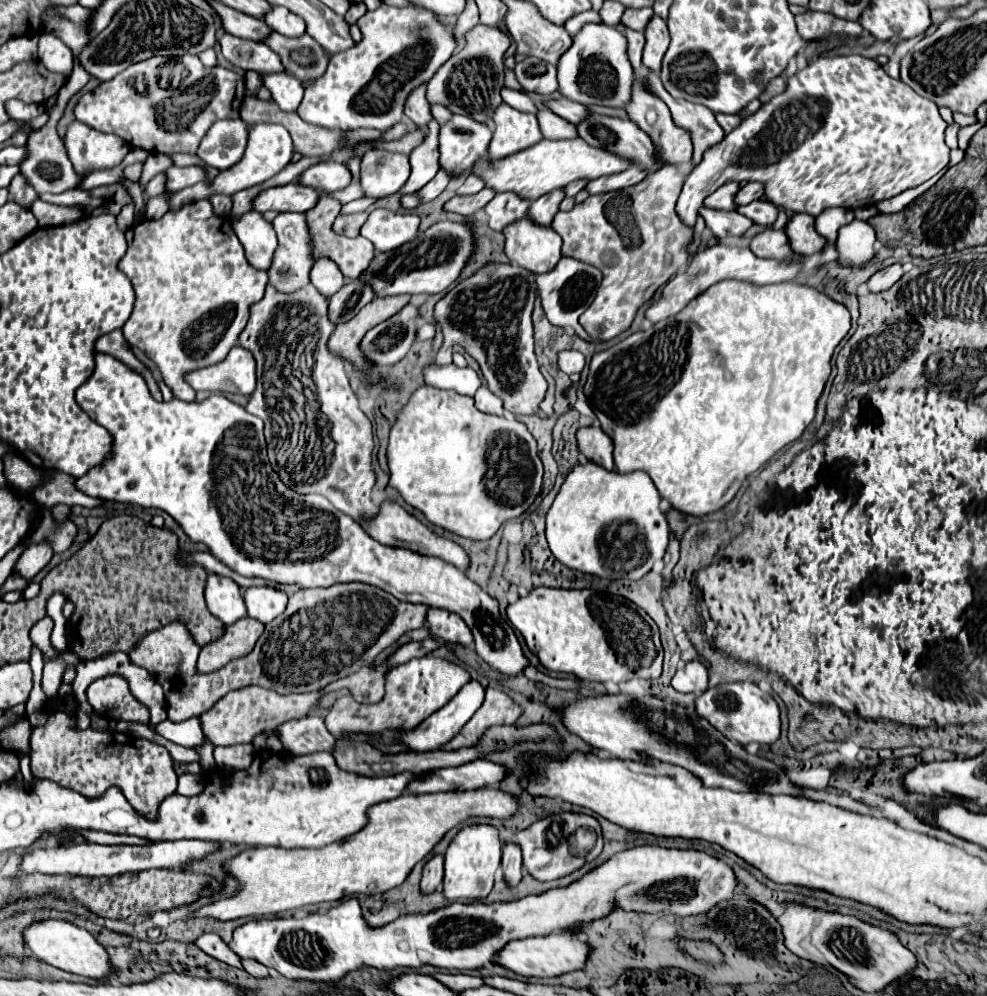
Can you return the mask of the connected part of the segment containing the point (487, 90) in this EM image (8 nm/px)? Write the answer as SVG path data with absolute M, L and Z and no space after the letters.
M478 24L466 32L466 46L454 54L428 82L428 100L430 104L444 104L454 114L468 114L478 122L484 122L492 128L492 114L502 102L500 88L504 86L504 52L510 48L512 40L506 32L494 26Z

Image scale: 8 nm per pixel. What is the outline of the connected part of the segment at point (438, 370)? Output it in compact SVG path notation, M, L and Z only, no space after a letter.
M430 364L424 366L422 370L426 384L436 386L436 388L450 388L456 390L460 394L468 394L472 396L476 392L476 388L482 384L480 376L472 370L472 368L458 368L456 364L448 364L448 366L438 366L438 364Z

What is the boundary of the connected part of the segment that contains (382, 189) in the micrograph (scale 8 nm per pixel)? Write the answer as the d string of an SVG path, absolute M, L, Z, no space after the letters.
M372 149L360 162L360 186L370 198L384 198L398 192L410 176L409 157Z

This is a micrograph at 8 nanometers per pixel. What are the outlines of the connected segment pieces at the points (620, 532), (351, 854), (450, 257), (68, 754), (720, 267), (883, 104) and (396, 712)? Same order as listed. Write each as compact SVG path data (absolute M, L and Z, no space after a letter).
M592 460L578 462L564 478L546 514L546 538L552 554L568 568L600 578L642 578L668 546L668 522L660 512L660 494L648 474L620 474Z
M492 786L434 794L402 794L394 800L370 806L368 822L362 830L324 848L242 850L222 862L222 870L238 880L238 892L230 898L208 902L190 916L222 922L236 918L260 918L314 902L332 902L356 894L380 894L400 886L414 864L420 862L450 828L472 816L508 818L516 810L518 800Z
M438 222L420 232L418 238L402 244L396 250L376 254L370 268L364 270L358 280L372 286L376 298L398 294L438 294L456 282L464 262L472 254L472 232L466 224Z
M54 712L48 722L32 730L30 736L32 774L36 778L50 778L66 788L72 788L84 796L100 796L108 786L120 786L124 796L142 814L156 814L160 798L176 792L178 776L174 772L174 760L164 746L129 738L112 730L80 730L76 716L68 712Z
M714 244L710 248L704 248L702 252L698 252L694 256L694 262L690 260L688 270L684 274L676 274L672 276L664 290L660 300L652 300L646 308L646 318L650 322L660 322L664 318L676 316L682 308L686 308L686 304L690 300L694 300L696 296L704 294L710 286L722 282L722 280L738 280L738 282L748 282L748 284L756 284L756 286L764 286L764 284L772 284L772 282L786 282L796 278L796 274L800 272L800 262L774 262L774 260L764 260L758 258L756 254L752 254L750 248L738 248L738 246L726 246L726 244Z
M858 54L834 56L834 58L826 58L826 56L824 58L816 58L806 68L798 70L794 76L788 78L788 86L786 86L784 94L778 94L768 104L762 104L758 112L754 112L752 116L744 118L742 124L736 130L732 130L730 134L726 134L722 142L718 142L716 146L710 146L704 152L704 158L692 168L692 172L686 178L686 184L684 184L682 194L678 198L678 204L676 204L676 212L680 214L680 218L684 218L686 226L694 226L698 210L704 206L704 198L708 194L712 194L712 190L724 186L726 182L762 182L766 186L768 202L772 202L776 206L784 206L786 210L806 212L810 216L818 216L822 210L832 208L832 206L842 206L842 208L848 208L848 210L856 210L856 208L866 206L866 204L876 204L880 200L892 198L892 196L896 196L896 194L900 194L900 192L904 192L904 190L908 190L912 186L918 186L918 184L930 180L934 174L938 174L948 164L950 148L944 144L944 130L946 130L946 126L948 124L940 118L938 106L934 102L930 102L928 98L922 98L920 94L916 94L902 80L890 78L876 60L864 58L864 56L858 56Z
M431 653L421 658L412 658L410 662L396 666L392 672L388 672L386 694L380 702L360 704L352 696L342 696L334 702L324 722L332 734L342 734L346 730L366 730L368 734L372 734L386 728L414 728L442 708L468 680L470 674L464 668Z

